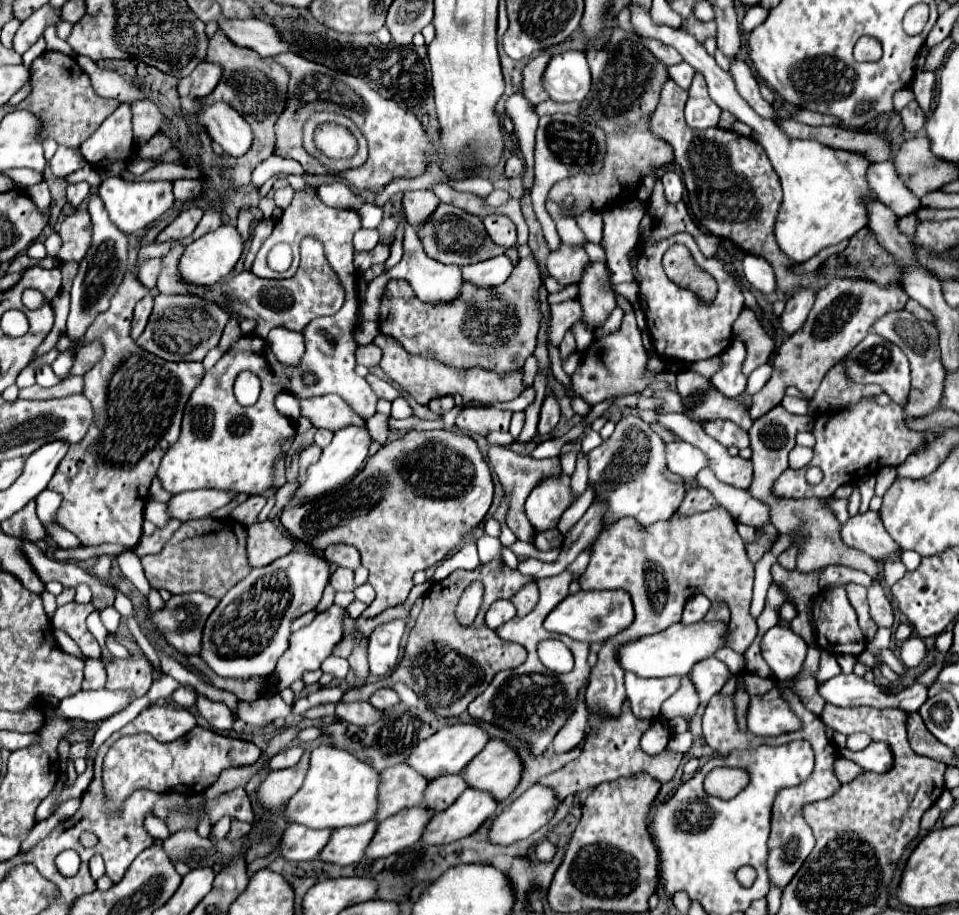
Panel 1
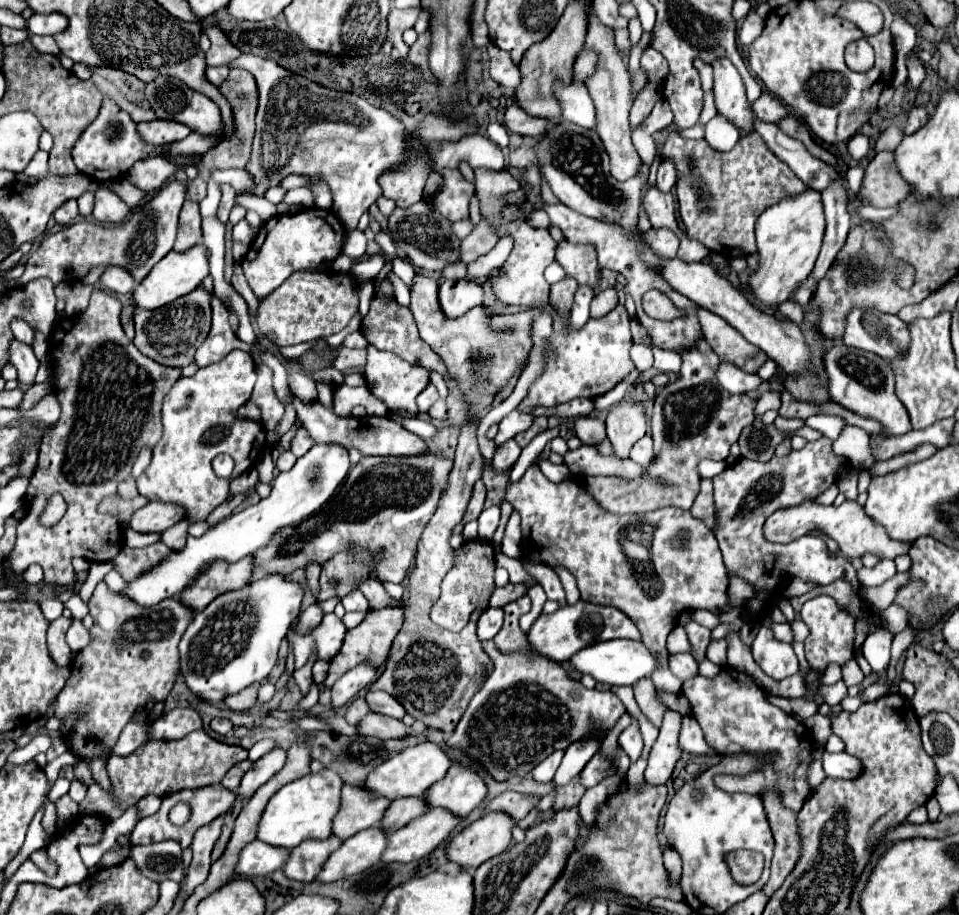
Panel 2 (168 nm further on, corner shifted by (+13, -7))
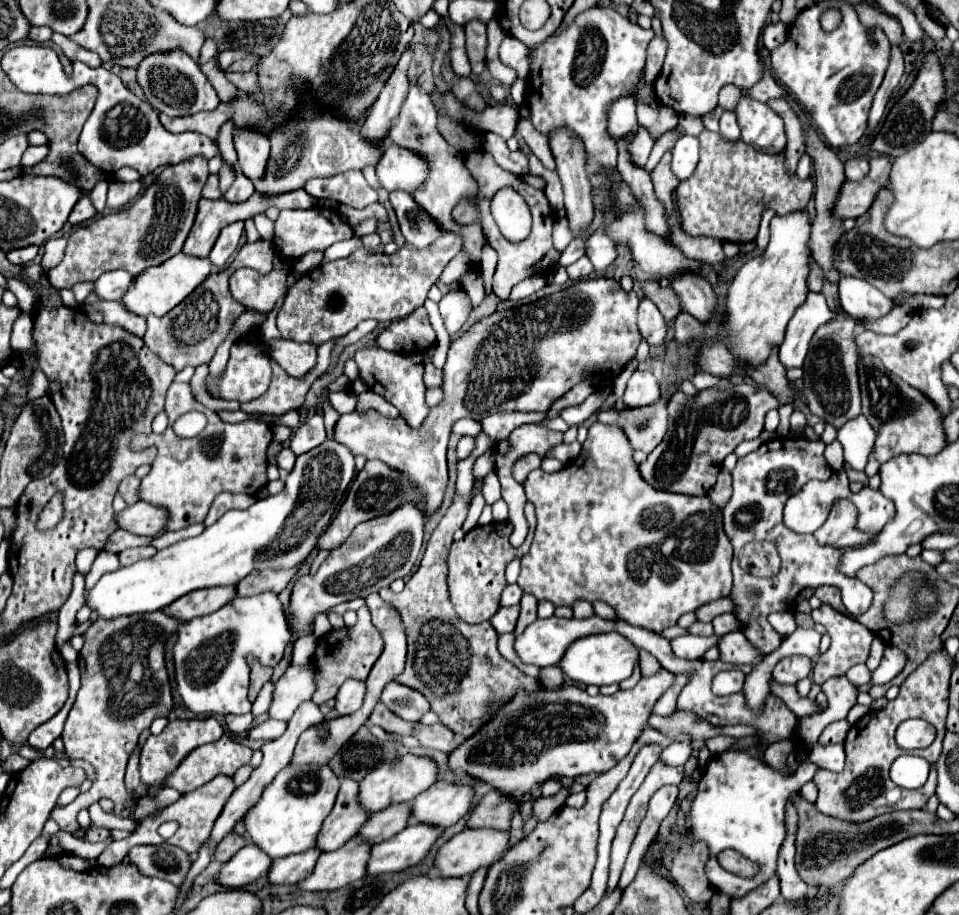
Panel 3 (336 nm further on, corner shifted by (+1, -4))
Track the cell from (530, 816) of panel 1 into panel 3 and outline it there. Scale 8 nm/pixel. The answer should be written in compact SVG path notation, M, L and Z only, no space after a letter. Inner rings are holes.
M464 829L438 849L434 867L440 877L468 877L478 867L498 861L508 837L508 831Z

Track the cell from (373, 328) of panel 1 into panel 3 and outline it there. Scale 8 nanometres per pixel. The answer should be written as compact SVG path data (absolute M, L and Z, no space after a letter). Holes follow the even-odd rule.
M324 395L324 401L322 401L322 417L324 417L324 423L326 423L326 431L328 431L328 439L334 439L334 425L338 423L338 417L340 413L334 411Z

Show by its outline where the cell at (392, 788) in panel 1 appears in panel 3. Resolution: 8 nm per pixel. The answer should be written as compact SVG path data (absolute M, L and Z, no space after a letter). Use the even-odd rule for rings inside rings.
M344 779L336 797L336 805L330 811L330 817L326 817L322 833L318 833L320 851L338 849L360 831L368 815L358 805L358 783L352 779Z

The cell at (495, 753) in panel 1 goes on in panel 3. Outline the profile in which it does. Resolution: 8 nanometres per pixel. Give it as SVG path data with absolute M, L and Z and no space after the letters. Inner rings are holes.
M436 781L426 793L420 793L412 803L412 819L434 827L450 827L470 809L472 789L466 785L452 785Z

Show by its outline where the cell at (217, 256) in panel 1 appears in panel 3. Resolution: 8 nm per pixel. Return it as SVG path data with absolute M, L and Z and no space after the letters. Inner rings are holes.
M178 253L170 261L164 261L158 267L150 267L146 269L146 273L142 273L142 277L136 277L120 301L134 315L162 317L164 313L172 311L178 303L182 303L208 275L210 275L208 259L198 259L198 257Z

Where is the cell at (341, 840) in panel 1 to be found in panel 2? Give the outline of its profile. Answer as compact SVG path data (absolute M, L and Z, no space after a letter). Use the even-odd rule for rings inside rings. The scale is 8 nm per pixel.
M330 836L326 840L306 840L298 848L292 850L290 860L284 864L284 874L292 880L312 882L322 870L324 860L342 846L342 840Z

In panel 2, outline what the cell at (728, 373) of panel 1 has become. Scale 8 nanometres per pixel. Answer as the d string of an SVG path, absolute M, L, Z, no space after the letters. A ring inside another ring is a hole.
M726 360L718 364L716 380L730 394L746 394L746 392L758 388L758 384L762 382L756 374L746 374L740 368L734 368L734 364L726 364Z

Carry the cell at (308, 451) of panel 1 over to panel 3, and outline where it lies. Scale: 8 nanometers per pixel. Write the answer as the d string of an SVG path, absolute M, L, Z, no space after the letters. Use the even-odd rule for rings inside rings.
M284 447L284 449L278 453L278 457L276 457L276 465L278 465L280 469L284 469L284 471L290 471L290 469L294 467L294 461L296 461L296 455L294 455L288 447Z

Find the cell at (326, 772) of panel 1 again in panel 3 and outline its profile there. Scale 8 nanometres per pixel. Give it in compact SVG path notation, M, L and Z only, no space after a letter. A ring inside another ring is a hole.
M294 765L282 769L262 791L258 803L244 815L244 827L252 843L270 859L302 853L316 845L316 835L334 807L340 781L328 765Z

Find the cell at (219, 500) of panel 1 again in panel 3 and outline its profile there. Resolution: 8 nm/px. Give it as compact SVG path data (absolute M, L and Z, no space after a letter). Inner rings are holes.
M138 501L134 505L128 505L124 511L116 513L114 521L118 529L124 529L132 535L152 535L154 537L164 527L166 517L168 515L164 509Z

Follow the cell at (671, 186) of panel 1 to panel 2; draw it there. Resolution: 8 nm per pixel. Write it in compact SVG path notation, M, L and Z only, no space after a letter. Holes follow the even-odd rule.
M662 160L660 168L658 168L658 174L656 174L656 188L660 192L670 192L672 186L676 184L676 170L674 170L674 164L670 160Z

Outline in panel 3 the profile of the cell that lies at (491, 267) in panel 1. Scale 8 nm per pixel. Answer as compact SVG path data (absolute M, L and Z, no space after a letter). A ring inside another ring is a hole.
M458 289L454 293L448 293L442 297L442 301L438 303L440 305L440 315L444 319L444 327L450 335L458 333L460 327L466 323L468 319L468 313L472 311L472 303L470 303L470 297L466 291Z

